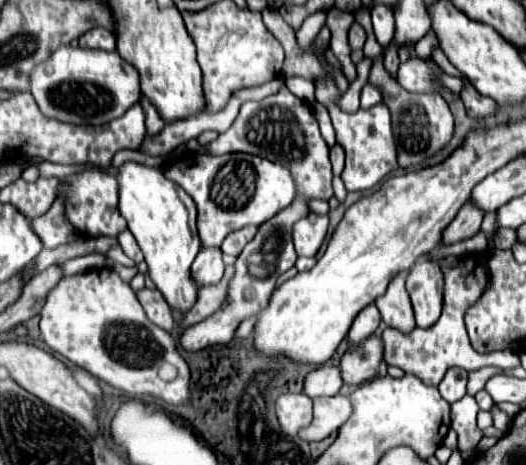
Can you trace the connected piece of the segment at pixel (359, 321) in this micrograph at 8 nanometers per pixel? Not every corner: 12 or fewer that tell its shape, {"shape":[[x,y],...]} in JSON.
{"shape":[[367,305],[353,321],[349,339],[359,343],[381,323],[375,305]]}

